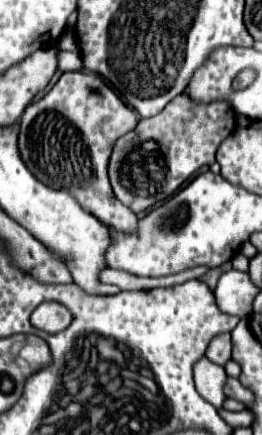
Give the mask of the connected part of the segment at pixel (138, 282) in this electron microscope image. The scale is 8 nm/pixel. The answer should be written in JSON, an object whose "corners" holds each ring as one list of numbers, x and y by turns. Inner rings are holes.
{"corners":[[191,268,179,274,171,274,171,276,163,276,163,278,141,278,123,270,103,270,101,274,101,282,111,282,115,286,119,286,121,290,151,290,151,288,169,288,169,286,177,286,183,284,187,280,193,278,201,278,207,272,207,268]]}

